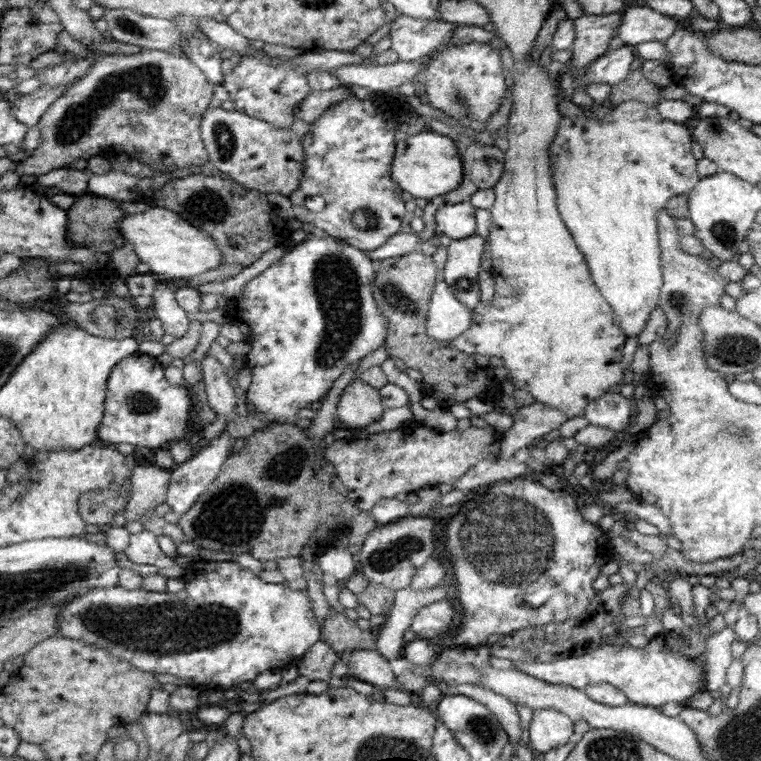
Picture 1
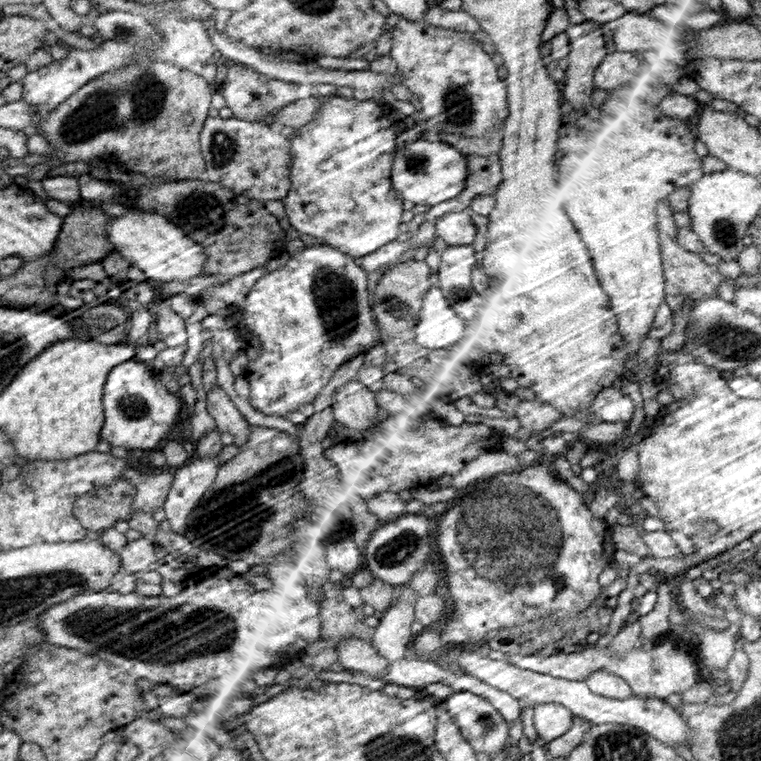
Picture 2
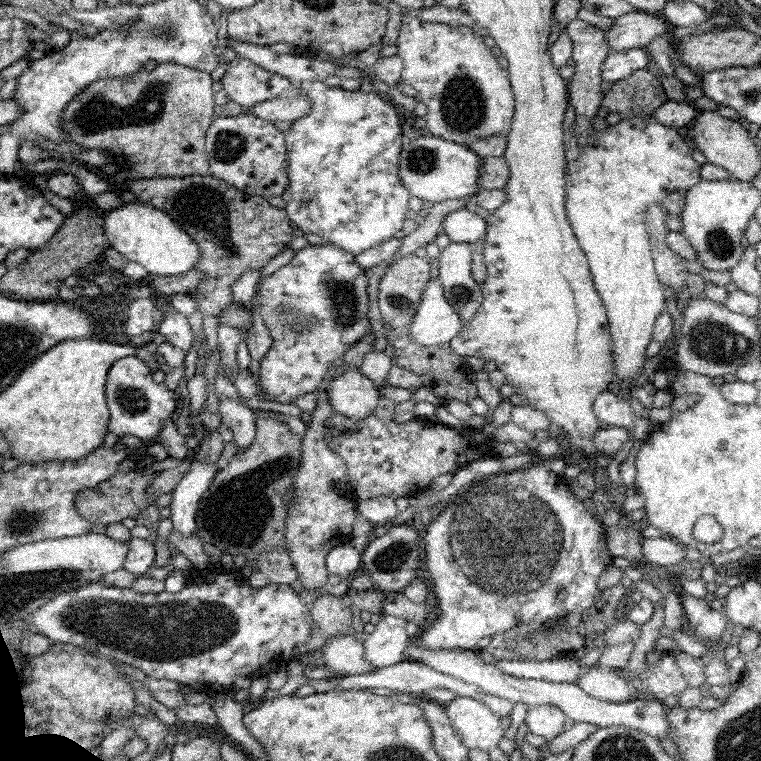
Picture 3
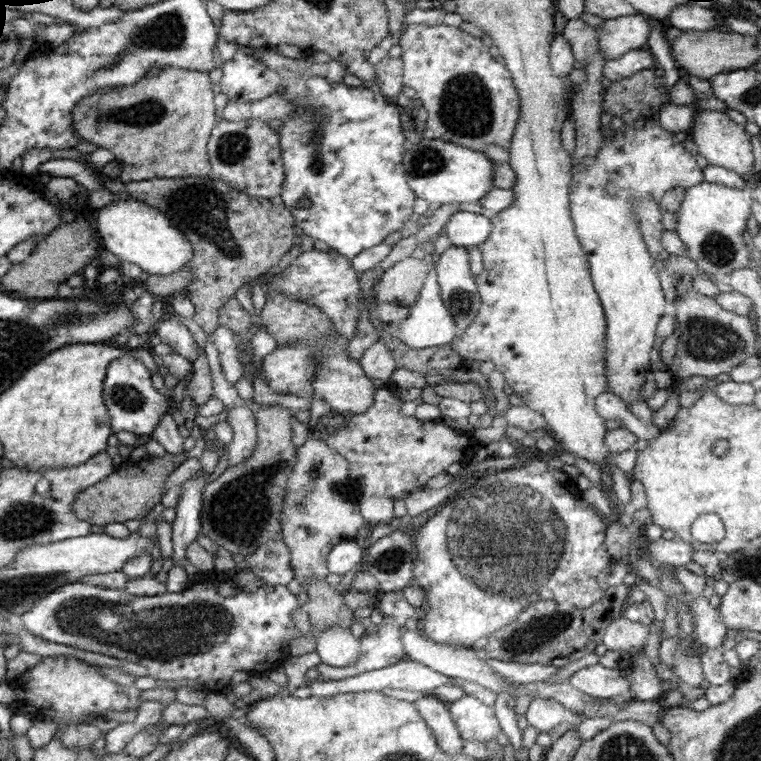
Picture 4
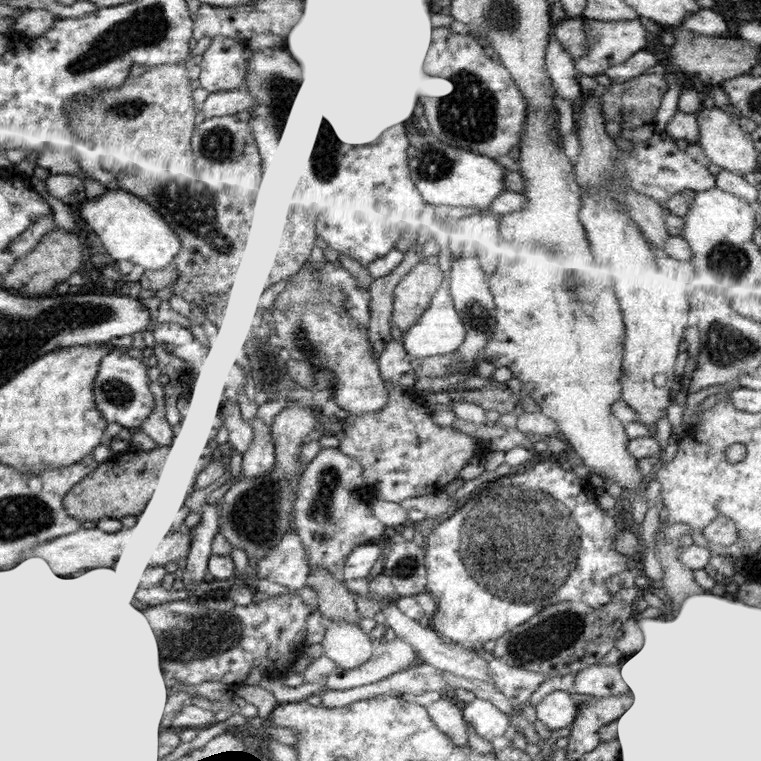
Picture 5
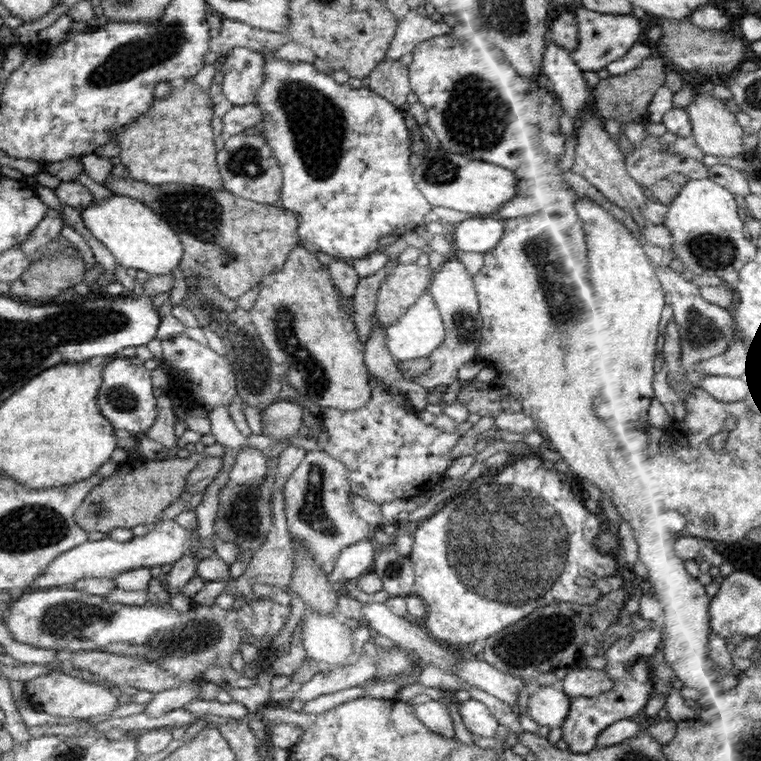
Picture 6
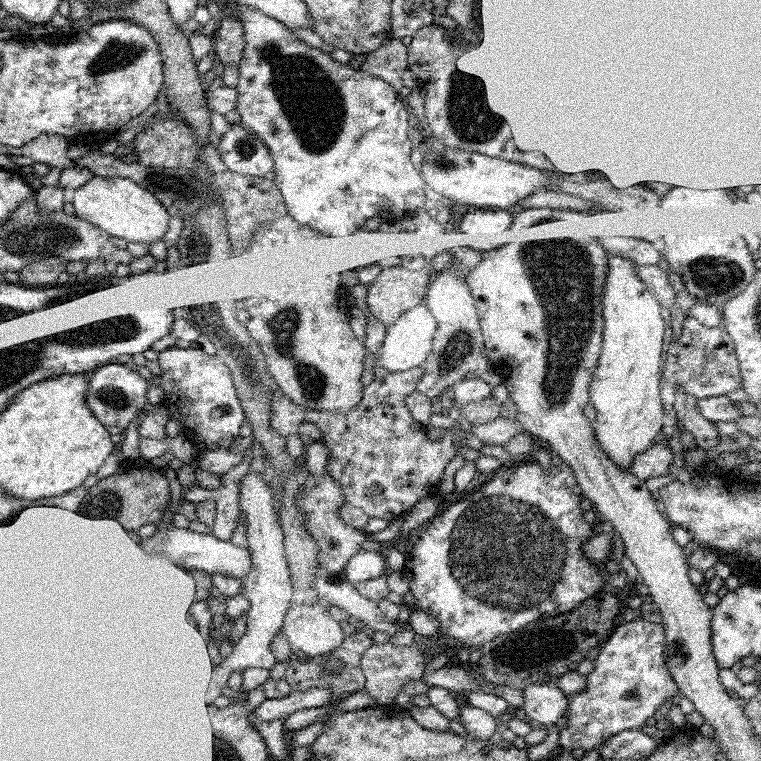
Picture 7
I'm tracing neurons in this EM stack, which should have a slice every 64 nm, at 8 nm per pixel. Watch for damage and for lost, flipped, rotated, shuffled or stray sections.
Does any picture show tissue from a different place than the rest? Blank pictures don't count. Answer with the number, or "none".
none

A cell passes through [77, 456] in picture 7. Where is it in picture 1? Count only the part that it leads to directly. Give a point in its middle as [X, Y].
[58, 398]

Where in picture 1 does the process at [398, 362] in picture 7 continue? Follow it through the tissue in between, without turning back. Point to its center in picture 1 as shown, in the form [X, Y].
[449, 319]

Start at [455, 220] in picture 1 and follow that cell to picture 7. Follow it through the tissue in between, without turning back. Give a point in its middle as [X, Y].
[481, 226]

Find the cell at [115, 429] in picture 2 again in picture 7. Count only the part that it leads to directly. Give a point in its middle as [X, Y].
[116, 393]

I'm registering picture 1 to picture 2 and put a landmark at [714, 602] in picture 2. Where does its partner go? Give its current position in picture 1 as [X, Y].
[711, 607]

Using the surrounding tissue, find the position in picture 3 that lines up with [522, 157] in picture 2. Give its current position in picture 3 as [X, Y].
[525, 152]

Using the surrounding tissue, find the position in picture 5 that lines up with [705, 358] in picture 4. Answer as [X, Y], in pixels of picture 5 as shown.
[726, 366]

